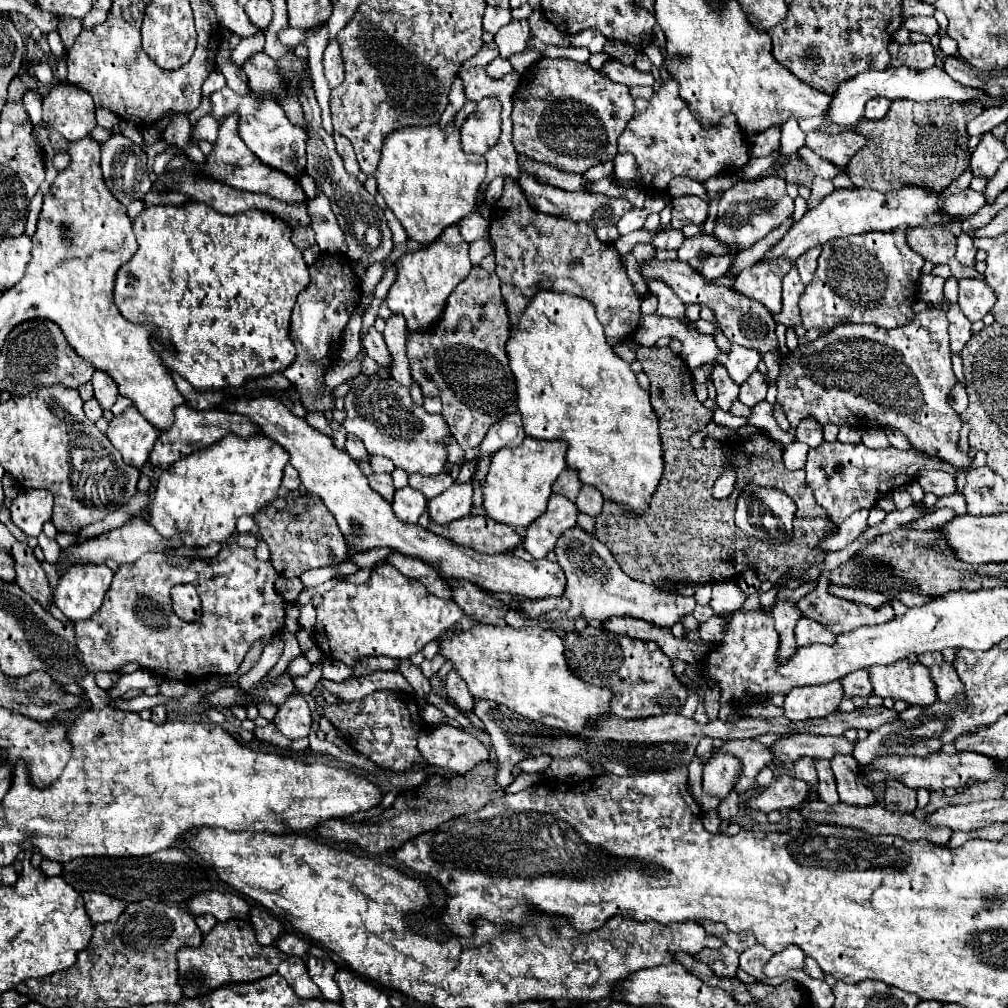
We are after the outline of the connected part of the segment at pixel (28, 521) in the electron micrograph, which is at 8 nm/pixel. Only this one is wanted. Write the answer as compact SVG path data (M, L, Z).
M25 488L11 502L11 518L27 536L39 536L43 522L53 514L53 494L47 490Z

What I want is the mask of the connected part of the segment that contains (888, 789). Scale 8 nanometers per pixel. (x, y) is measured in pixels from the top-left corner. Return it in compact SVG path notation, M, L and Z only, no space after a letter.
M885 780L885 798L883 798L885 806L889 810L899 810L899 812L911 812L917 806L915 800L915 790L907 788L901 782L893 782L893 780Z

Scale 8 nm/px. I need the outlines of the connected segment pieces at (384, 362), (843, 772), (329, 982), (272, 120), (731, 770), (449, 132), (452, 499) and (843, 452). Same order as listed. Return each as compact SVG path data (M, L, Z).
M371 326L365 334L363 334L363 348L367 350L367 354L375 360L375 362L379 362L381 366L385 366L385 368L389 368L391 366L391 354L389 354L389 350L387 350L387 344L385 344L385 340L383 340L383 334L375 328L375 326Z
M837 754L831 760L831 768L833 768L835 780L837 780L837 790L839 790L841 802L853 804L853 806L865 806L865 804L875 802L871 788L867 788L861 782L859 764L855 762L855 758L851 754Z
M309 958L307 960L307 970L311 974L311 980L319 986L319 990L321 990L325 1000L331 1000L331 1002L339 1002L341 1000L339 988L333 982L333 974L337 972L335 962L319 960L319 958Z
M227 86L211 94L211 116L221 120L227 112L235 112L235 110L241 114L239 136L263 164L273 166L277 170L285 170L285 174L291 174L293 178L303 174L305 162L307 162L307 156L305 156L307 132L299 126L293 126L277 102L273 100L259 102L259 96L255 94L241 96L229 90Z
M713 754L703 768L703 792L725 800L739 780L739 760L731 754Z
M453 120L445 128L439 124L407 126L385 138L381 162L373 176L379 194L407 230L407 236L427 246L447 226L461 222L475 210L477 188L485 180L485 158L463 152L459 128Z
M453 482L449 490L429 500L429 516L439 524L463 518L471 510L473 484L471 482Z
M823 442L817 448L811 448L807 454L807 484L815 494L819 506L823 506L829 518L835 524L841 524L855 510L871 508L883 494L901 488L911 478L917 478L923 470L945 470L955 472L949 462L939 462L937 458L925 458L921 452L899 452L891 450L871 450L865 444L841 444L841 442Z

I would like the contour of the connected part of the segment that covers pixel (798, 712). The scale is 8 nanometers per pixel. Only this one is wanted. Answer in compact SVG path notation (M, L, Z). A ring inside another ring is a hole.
M827 682L819 686L799 686L785 696L785 716L789 720L807 720L807 718L823 718L839 708L843 700L841 682Z

